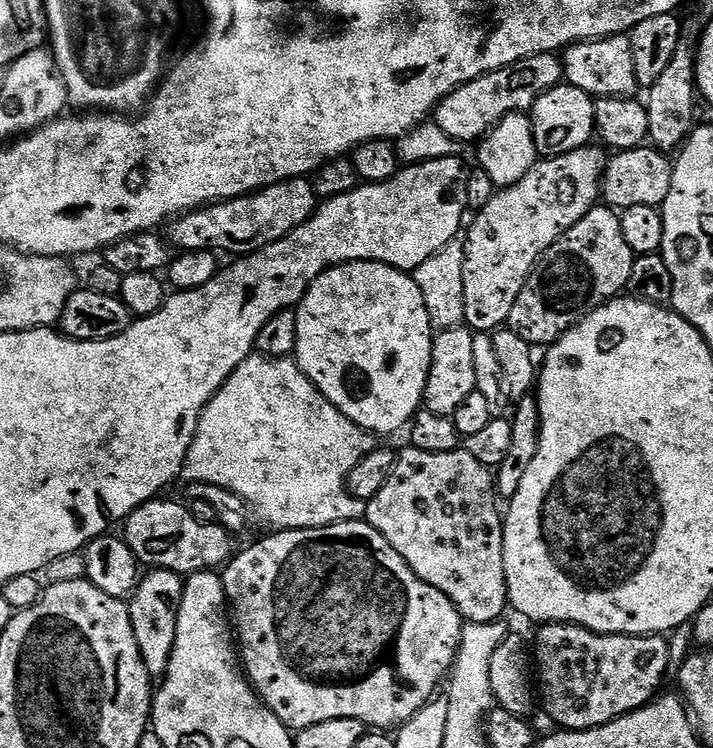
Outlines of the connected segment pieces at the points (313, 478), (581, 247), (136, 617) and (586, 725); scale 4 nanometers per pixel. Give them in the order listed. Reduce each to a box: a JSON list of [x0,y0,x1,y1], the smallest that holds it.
[[182,354,377,529],[507,206,636,345],[127,568,185,678],[534,624,668,732]]

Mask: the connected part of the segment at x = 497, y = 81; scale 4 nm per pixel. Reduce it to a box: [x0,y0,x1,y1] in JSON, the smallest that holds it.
[434,52,564,142]

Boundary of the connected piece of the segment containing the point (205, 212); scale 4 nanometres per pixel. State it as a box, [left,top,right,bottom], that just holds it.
[166,179,318,258]

